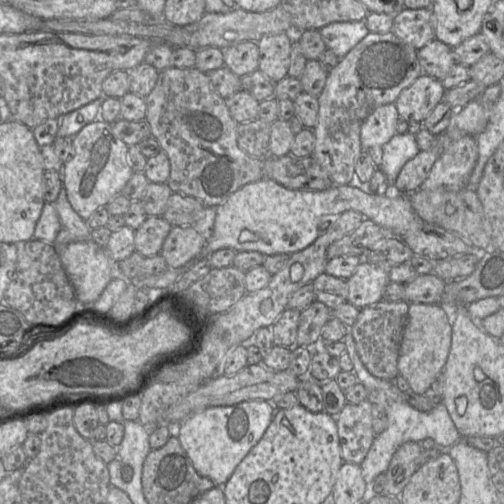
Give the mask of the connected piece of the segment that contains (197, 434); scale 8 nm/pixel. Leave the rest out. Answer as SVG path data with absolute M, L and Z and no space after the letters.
M255 399L231 406L215 406L190 415L181 422L179 440L196 471L223 486L237 465L262 438L276 408L272 402Z

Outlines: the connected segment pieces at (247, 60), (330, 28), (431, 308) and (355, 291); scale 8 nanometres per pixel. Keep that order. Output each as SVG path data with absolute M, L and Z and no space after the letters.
M244 41L222 49L224 66L239 77L256 71L259 67L257 42Z
M365 20L332 22L319 31L327 49L332 50L340 59L369 33Z
M410 303L408 320L403 332L402 342L398 357L398 372L409 383L416 394L424 394L430 387L435 377L443 372L451 347L452 339L452 313L442 304Z
M361 261L353 275L347 279L347 302L362 309L382 300L386 287L391 282L389 269Z

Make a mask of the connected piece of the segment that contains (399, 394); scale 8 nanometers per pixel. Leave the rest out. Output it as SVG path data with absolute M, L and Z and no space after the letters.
M349 329L343 341L346 344L346 352L353 363L353 372L357 376L358 381L367 390L368 401L372 404L382 405L388 416L387 427L383 432L376 435L366 457L360 464L362 476L368 486L372 484L379 474L387 471L393 454L403 443L408 441L419 442L425 438L432 438L438 447L448 449L462 439L443 402L435 404L434 408L430 411L415 409L405 400L406 393L399 390L395 381L375 377L366 369L357 353L355 342Z

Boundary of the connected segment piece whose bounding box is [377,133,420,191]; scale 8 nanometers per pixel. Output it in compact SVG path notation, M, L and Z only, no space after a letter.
M410 133L395 134L382 147L382 149L383 149L382 162L377 168L379 168L386 175L387 180L392 186L392 191L394 191L393 185L401 169L403 168L406 162L408 162L410 159L412 159L414 156L416 156L419 153L420 149L417 145L415 135L410 134Z

